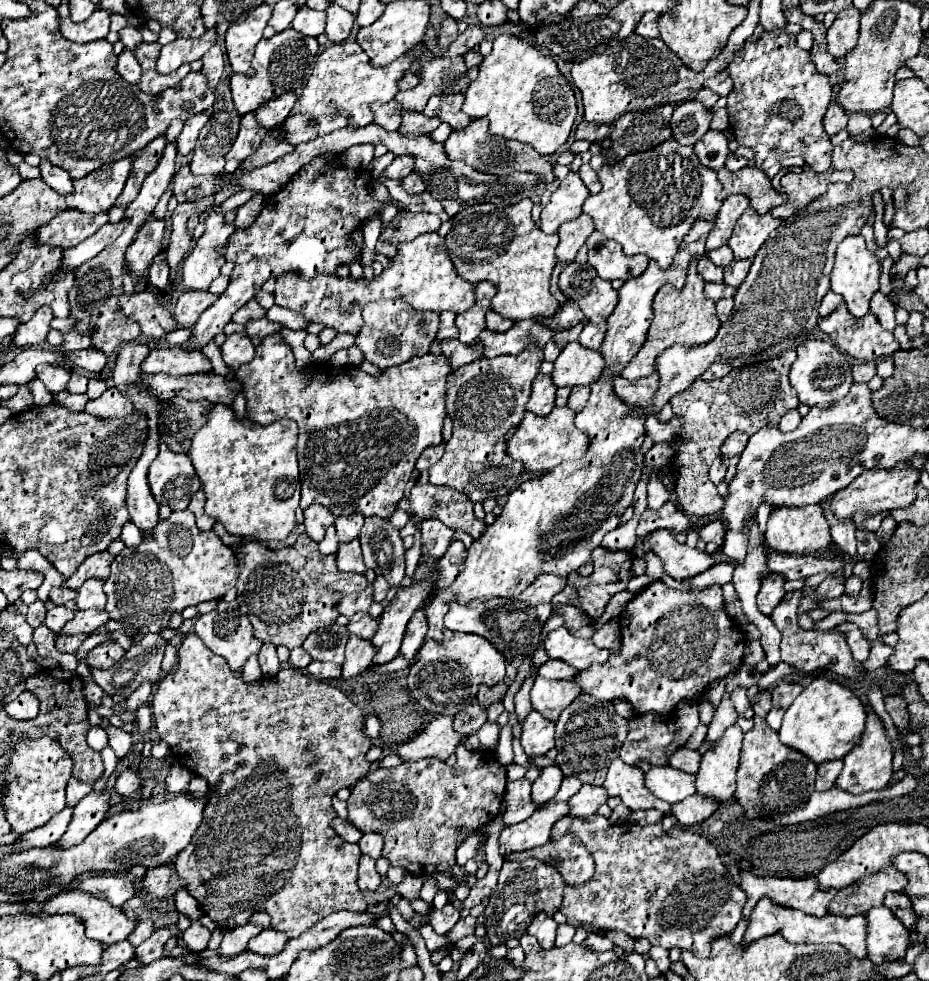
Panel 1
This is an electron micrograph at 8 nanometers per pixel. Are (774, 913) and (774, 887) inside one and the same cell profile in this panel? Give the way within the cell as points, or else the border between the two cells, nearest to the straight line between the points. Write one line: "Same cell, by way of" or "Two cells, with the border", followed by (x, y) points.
Two cells, with the border (747, 918), (758, 903), (758, 900), (765, 895), (769, 896), (776, 904), (781, 904), (809, 915), (822, 917), (831, 913)

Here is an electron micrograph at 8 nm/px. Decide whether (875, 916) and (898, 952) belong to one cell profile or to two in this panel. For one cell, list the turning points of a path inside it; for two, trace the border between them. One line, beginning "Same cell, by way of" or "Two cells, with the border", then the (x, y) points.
Same cell, by way of (889, 942), (898, 946)

